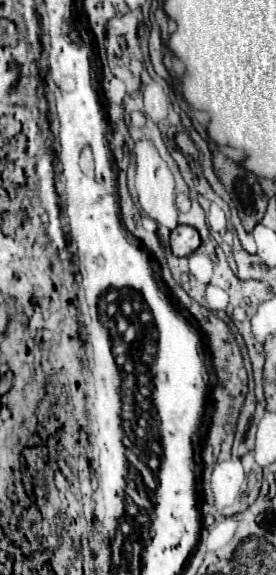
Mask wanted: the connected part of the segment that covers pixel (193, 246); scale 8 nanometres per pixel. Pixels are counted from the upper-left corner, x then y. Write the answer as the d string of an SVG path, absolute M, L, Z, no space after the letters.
M176 226L170 234L172 254L176 256L190 256L200 246L200 234L192 226Z

